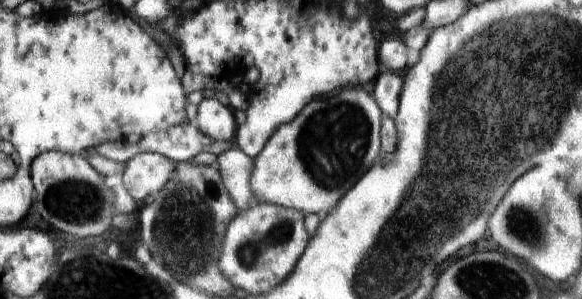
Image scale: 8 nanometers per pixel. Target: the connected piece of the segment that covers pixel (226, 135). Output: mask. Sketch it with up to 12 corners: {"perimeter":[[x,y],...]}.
{"perimeter":[[215,98],[198,104],[197,129],[213,141],[233,141],[234,111]]}

